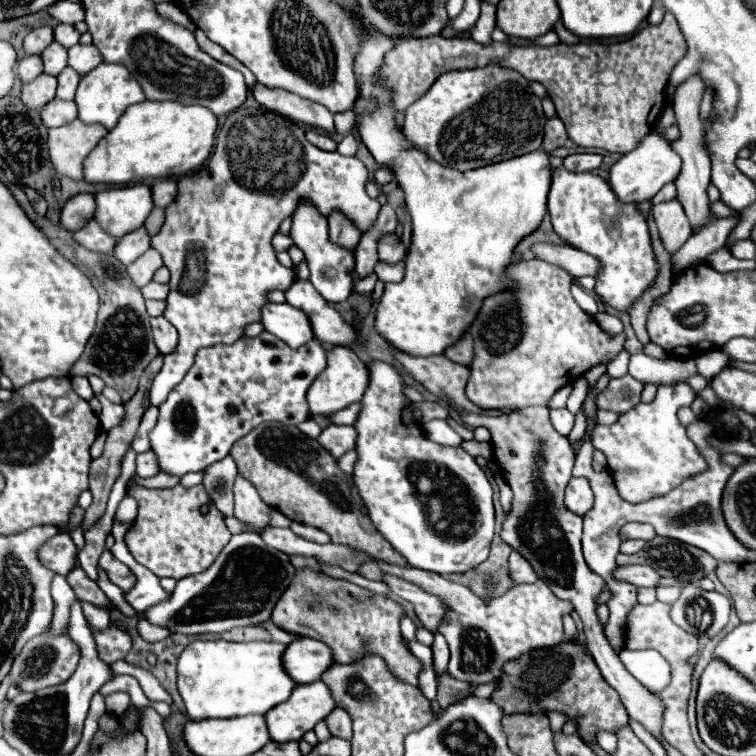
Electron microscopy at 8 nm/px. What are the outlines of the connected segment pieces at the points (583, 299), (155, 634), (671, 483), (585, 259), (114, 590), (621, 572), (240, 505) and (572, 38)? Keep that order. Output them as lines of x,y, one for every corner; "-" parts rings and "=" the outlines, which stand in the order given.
576,280
572,281
571,293
576,302
585,310
585,312
594,316
598,312
598,307
595,299
583,291
583,289
577,284
=
139,616
139,622
137,622
137,632
147,640
147,642
157,642
157,640
163,640
170,632
167,628
155,628
153,624
149,624
145,618
=
687,382
675,386
659,386
653,402
639,402
629,412
621,414
615,424
597,424
591,444
607,458
607,472
619,496
631,504
641,504
651,498
665,496
691,476
705,472
709,466
697,446
687,438
683,424
677,418
679,406
695,400
695,390
=
535,244
533,254
545,262
563,266
573,278
581,276
597,276
599,274
599,260
579,248
573,246
557,246
557,244
=
103,570
99,571
99,578
97,579
98,586
103,590
105,595
113,602
116,607
123,613
125,616
133,617
137,613
127,602
125,602
123,591
115,586
108,578
107,573
=
617,566
613,570
613,578
633,586
657,586
659,574
647,566
=
237,476
235,480
235,518
247,526
247,532
257,532
269,526
271,522
271,506
267,506
255,486
249,480
243,480
243,476
=
561,20
557,21
557,24
555,24
555,28
553,28
553,30
559,34
560,42
567,42
567,44
579,42
579,36
577,36
577,34
573,34
573,32
569,32
569,30
563,26
563,22
561,22

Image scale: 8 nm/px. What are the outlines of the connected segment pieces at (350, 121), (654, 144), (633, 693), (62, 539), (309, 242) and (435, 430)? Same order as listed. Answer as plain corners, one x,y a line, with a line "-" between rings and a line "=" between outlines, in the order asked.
346,111
334,114
336,131
340,134
348,134
356,125
357,114
353,111
=
669,106
669,108
665,108
665,110
661,112
657,126
647,134
647,138
643,138
643,142
641,142
635,150
623,154
623,156
611,166
607,182
609,182
611,190
615,192
615,196
617,196
621,202
625,202
625,204
629,204
629,202
631,202
631,204
649,202
667,182
673,182
675,176
679,174
679,168
681,168
679,156
671,150
671,142
667,142
665,138
661,138
659,132
657,132
657,128
671,126
671,124
675,124
675,114
673,114
673,108
=
391,348
391,354
405,368
405,372
409,372
417,382
421,382
431,394
453,404
465,426
469,428
485,426
491,432
493,456
497,458
501,476
513,490
513,502
501,528
503,542
509,544
513,550
517,550
533,566
537,578
543,580
551,588
551,592
555,592
555,596
571,600
575,604
575,612
583,618
585,624
587,650
593,656
595,664
599,666
603,678
619,692
629,716
639,720
649,732
653,732
659,738
663,722
663,706
623,668
623,662
607,642
603,626
597,622
595,616
597,608
595,596
605,588
605,580
595,572
591,572
591,568
585,564
581,552
583,520
579,516
571,516
571,512
567,512
563,504
563,492
567,488
567,482
571,480
575,454
569,446
569,440
565,436
559,436
559,432
555,432
550,421
550,410
541,406
516,409
516,411
477,408
465,396
465,382
469,380
471,372
467,366
447,360
443,354
417,358
399,352
395,348
=
61,532
55,534
43,548
39,550
39,560
45,568
53,570
59,576
67,576
77,564
77,546
71,536
=
303,202
293,214
293,226
291,226
291,238
293,242
303,250
307,258
307,266
311,270
311,284
317,288
317,292
327,300
327,302
345,302
349,294
353,292
353,270
355,270
355,256
351,250
333,244
329,240
329,230
327,230
327,218
319,216
311,204
=
431,420
431,422
423,424
421,428
423,428
423,434
431,442
437,442
443,446
459,446
461,444
461,436
457,432
453,432
445,420

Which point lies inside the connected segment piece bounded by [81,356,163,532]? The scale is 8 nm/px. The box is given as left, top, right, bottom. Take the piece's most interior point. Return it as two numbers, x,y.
103,472

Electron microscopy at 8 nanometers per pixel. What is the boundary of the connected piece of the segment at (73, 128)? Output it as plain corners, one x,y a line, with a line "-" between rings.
79,118
71,124
49,130
49,156
55,170
73,180
83,178
83,160
107,134
101,124
85,124

